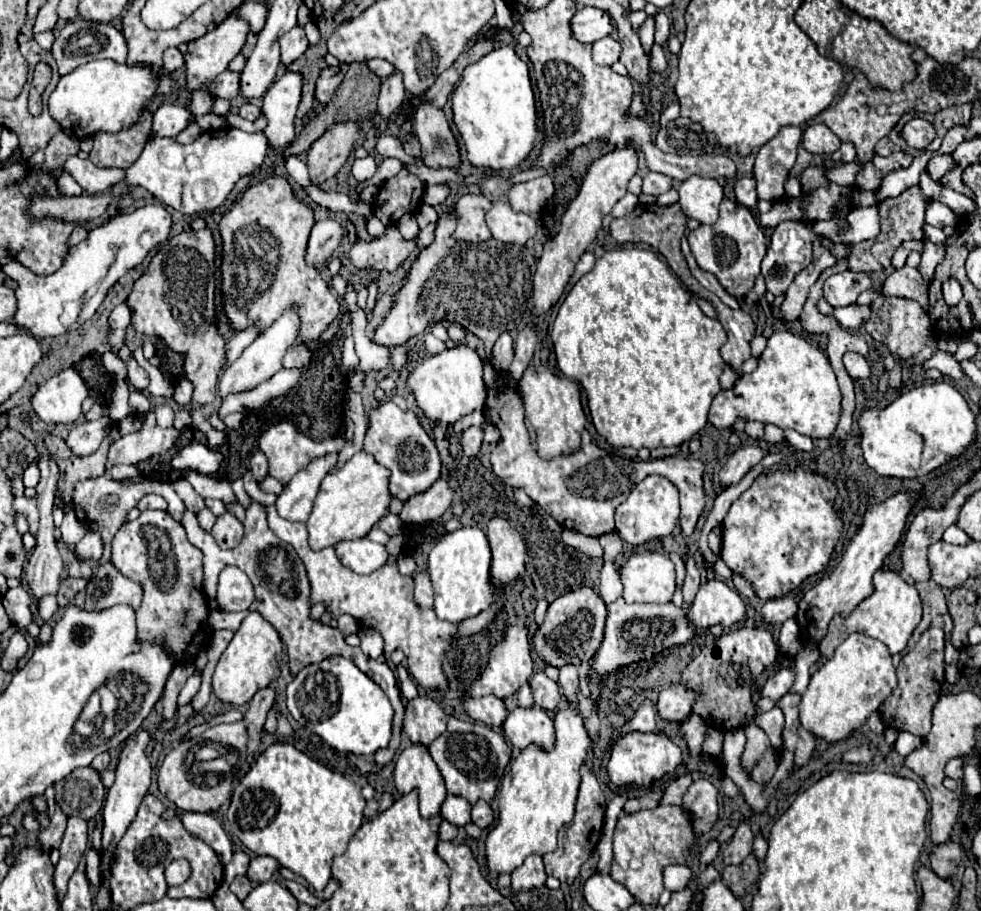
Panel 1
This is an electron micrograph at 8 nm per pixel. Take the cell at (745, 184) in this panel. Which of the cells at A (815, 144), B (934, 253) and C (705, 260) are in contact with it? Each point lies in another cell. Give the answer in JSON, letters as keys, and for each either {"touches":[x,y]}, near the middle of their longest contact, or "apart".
{"A":"apart","B":"apart","C":{"touches":[745,206]}}

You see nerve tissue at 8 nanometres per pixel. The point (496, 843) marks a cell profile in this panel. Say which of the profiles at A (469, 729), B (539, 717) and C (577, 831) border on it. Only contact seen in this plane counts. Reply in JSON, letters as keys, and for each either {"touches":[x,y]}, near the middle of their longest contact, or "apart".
{"A":{"touches":[503,775]},"B":{"touches":[539,744]},"C":{"touches":[573,814]}}

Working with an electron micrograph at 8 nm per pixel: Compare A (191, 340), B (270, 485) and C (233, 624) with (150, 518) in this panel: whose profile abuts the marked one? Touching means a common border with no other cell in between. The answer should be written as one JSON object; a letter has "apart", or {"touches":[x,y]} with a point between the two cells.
{"A":"apart","B":"apart","C":{"touches":[208,621]}}

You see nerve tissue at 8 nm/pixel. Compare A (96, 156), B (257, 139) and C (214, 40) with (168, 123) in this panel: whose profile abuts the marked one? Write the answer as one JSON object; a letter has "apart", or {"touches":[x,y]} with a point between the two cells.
{"A":{"touches":[151,122]},"B":{"touches":[162,137]},"C":{"touches":[192,113]}}

